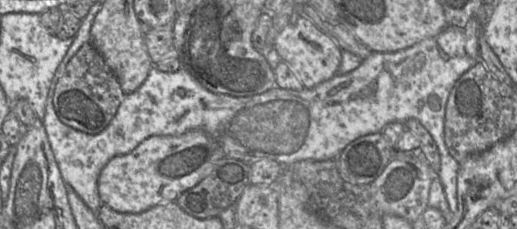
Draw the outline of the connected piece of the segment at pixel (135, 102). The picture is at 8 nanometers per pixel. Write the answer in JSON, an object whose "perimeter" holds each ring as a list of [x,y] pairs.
{"perimeter":[[[447,27],[443,32],[439,35],[423,40],[409,48],[389,53],[380,53],[380,52],[372,52],[369,57],[362,60],[359,67],[353,70],[350,73],[344,75],[336,75],[329,81],[325,81],[320,85],[311,88],[311,89],[302,89],[299,91],[289,90],[289,89],[281,89],[278,87],[274,87],[264,93],[253,95],[250,97],[231,97],[225,95],[214,94],[204,87],[201,86],[190,74],[184,69],[180,69],[174,73],[163,72],[159,69],[152,68],[149,72],[148,77],[144,81],[144,83],[133,93],[130,93],[125,96],[122,101],[119,109],[110,122],[110,124],[99,134],[91,135],[81,131],[78,131],[66,124],[64,124],[56,115],[54,107],[49,102],[49,96],[47,99],[46,110],[44,118],[42,119],[43,126],[45,128],[50,147],[53,151],[55,159],[57,161],[59,170],[65,181],[66,185],[71,186],[78,196],[85,202],[85,204],[93,211],[97,211],[103,204],[101,202],[99,193],[98,193],[98,178],[103,167],[114,157],[125,155],[133,151],[142,141],[151,137],[151,136],[178,136],[184,133],[187,133],[192,130],[201,130],[211,136],[222,148],[222,151],[225,156],[233,159],[237,159],[247,165],[251,165],[252,163],[260,160],[260,159],[271,159],[283,167],[289,166],[293,163],[303,160],[315,160],[315,161],[326,161],[326,160],[336,160],[340,153],[344,150],[344,148],[349,145],[354,140],[374,133],[381,133],[383,128],[392,122],[400,122],[404,123],[408,119],[416,119],[418,120],[423,127],[430,133],[432,138],[434,139],[441,159],[441,166],[437,173],[437,177],[439,178],[444,192],[446,196],[447,203],[449,205],[449,209],[452,212],[457,210],[457,180],[458,180],[458,171],[460,168],[460,163],[454,159],[449,153],[444,139],[444,124],[445,124],[445,110],[446,104],[450,95],[450,92],[455,85],[456,81],[471,67],[473,67],[477,59],[474,59],[467,55],[465,51],[466,37],[463,29],[458,29],[455,27]]]}

